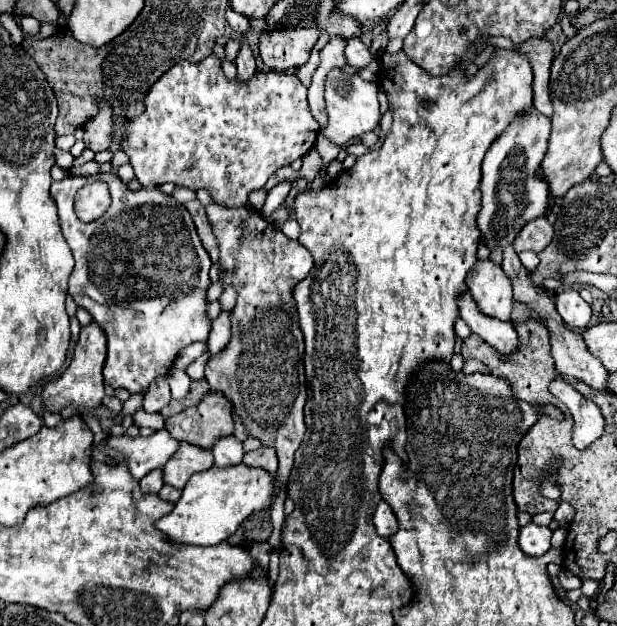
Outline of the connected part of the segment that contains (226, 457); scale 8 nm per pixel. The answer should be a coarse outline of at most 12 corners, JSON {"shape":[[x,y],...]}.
{"shape":[[234,435],[216,439],[212,447],[218,467],[238,465],[244,457]]}

